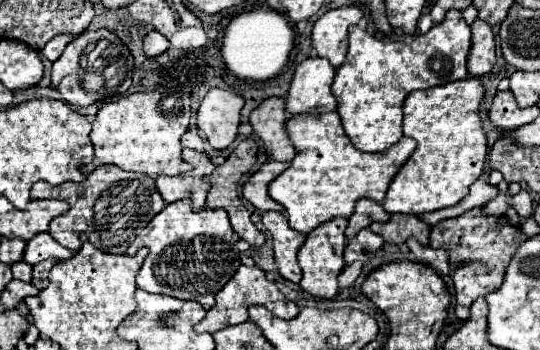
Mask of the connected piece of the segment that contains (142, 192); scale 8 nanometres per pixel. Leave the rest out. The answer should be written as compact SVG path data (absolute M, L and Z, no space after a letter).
M113 164L97 166L83 182L49 186L49 182L39 180L31 188L31 198L59 198L69 202L69 212L53 218L49 224L49 234L65 248L77 250L81 246L79 234L83 232L95 248L111 254L125 254L145 224L165 208L165 200L155 190L153 178L139 172L125 172Z

